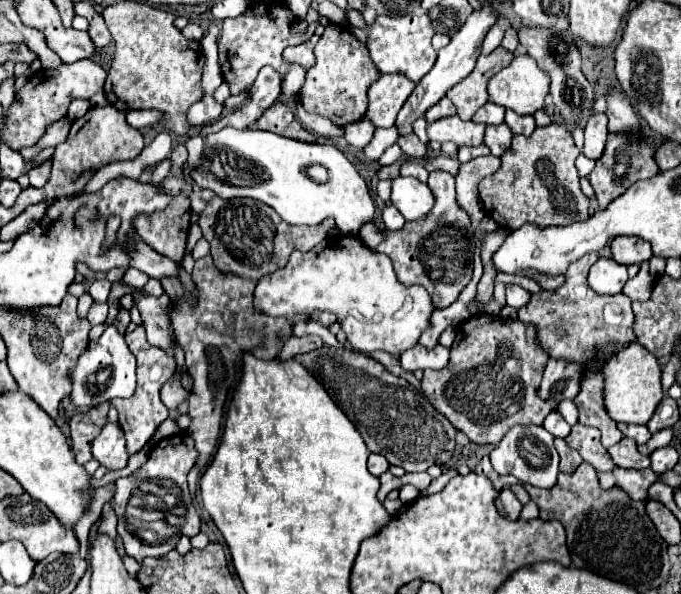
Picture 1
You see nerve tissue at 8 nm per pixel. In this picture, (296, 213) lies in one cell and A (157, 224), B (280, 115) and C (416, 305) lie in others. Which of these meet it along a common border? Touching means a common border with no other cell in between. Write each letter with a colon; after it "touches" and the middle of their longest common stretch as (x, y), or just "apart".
A: touches (187, 152)
B: touches (282, 135)
C: touches (349, 234)

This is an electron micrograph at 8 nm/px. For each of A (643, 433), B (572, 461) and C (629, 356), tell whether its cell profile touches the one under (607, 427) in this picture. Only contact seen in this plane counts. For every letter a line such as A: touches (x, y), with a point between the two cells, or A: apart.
A: touches (619, 429)
B: apart
C: touches (610, 416)

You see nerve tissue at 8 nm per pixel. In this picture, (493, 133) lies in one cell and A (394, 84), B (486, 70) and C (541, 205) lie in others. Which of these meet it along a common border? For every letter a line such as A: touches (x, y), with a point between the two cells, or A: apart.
A: apart
B: apart
C: touches (508, 147)

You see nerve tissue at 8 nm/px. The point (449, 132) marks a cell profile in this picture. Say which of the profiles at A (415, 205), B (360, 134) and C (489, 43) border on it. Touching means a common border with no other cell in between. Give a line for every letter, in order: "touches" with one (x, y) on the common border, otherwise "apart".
A: apart
B: apart
C: apart

